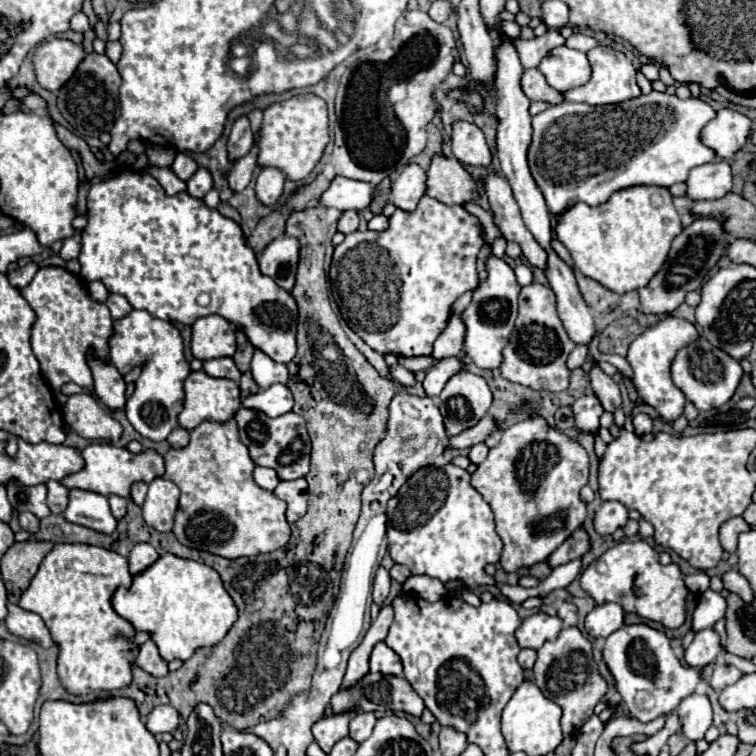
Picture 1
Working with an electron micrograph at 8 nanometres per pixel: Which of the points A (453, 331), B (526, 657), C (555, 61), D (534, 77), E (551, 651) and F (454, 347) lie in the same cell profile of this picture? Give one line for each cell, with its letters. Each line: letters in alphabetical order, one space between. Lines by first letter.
A F
B
C
D
E

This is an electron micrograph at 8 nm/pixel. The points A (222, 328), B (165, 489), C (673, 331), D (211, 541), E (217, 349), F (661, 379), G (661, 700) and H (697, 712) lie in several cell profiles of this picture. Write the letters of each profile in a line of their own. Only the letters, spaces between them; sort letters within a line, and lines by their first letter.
A E
B
C F
D
G
H

